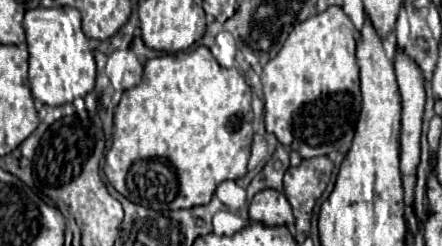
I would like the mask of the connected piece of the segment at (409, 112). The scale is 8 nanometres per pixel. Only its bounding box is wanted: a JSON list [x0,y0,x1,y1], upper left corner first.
[396,51,424,203]

